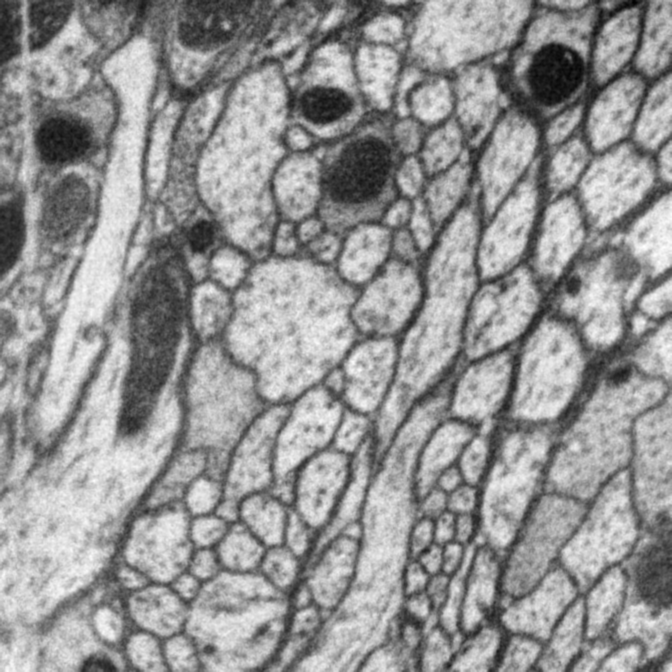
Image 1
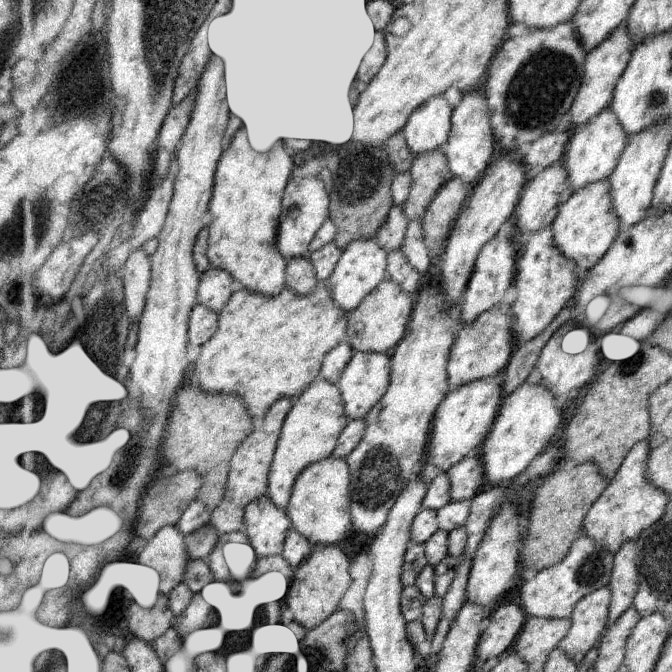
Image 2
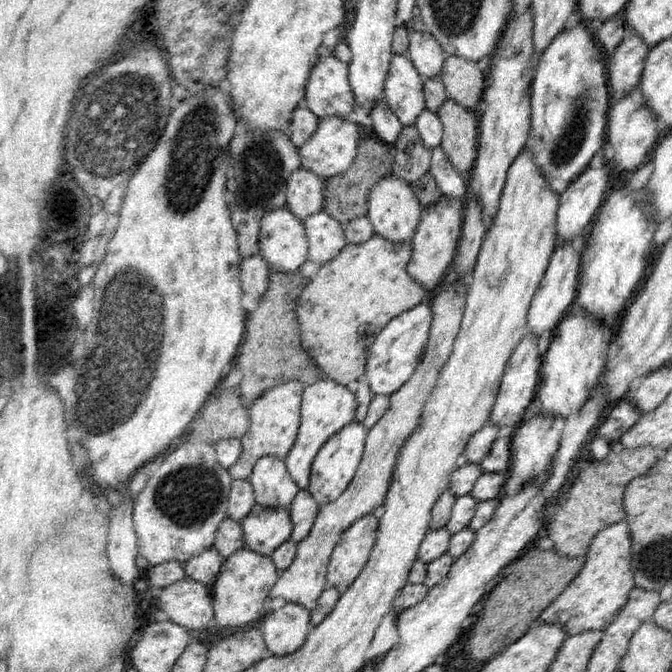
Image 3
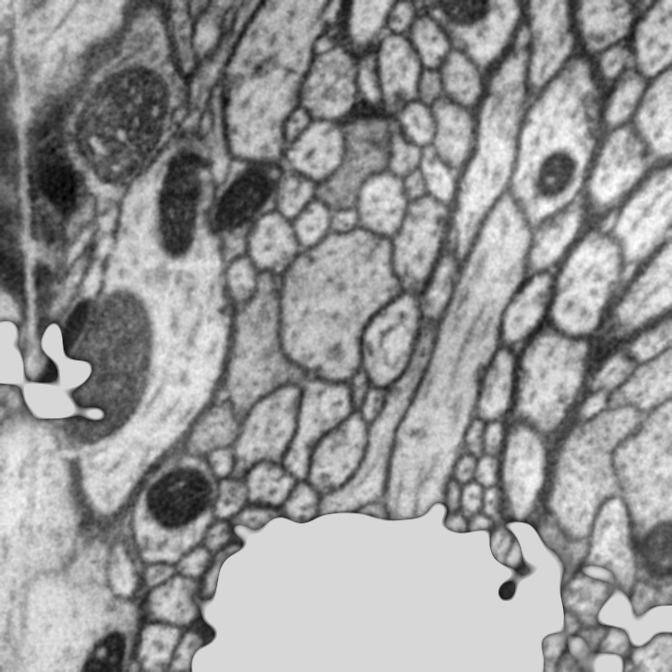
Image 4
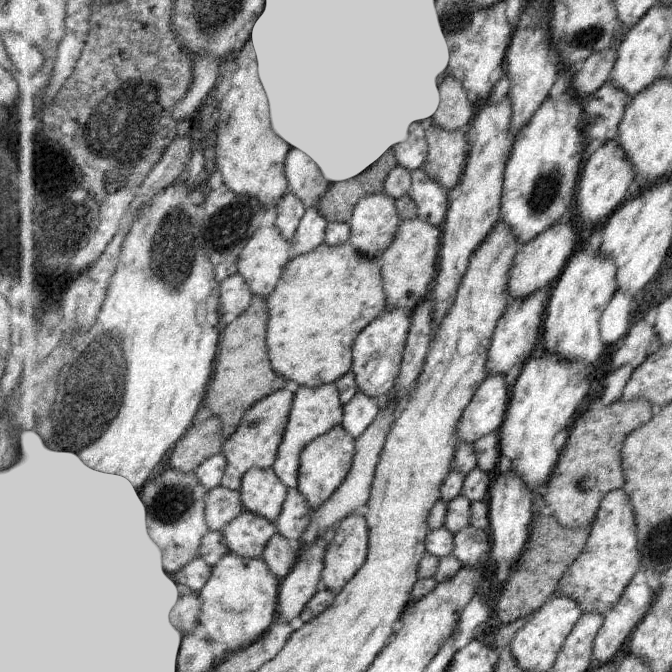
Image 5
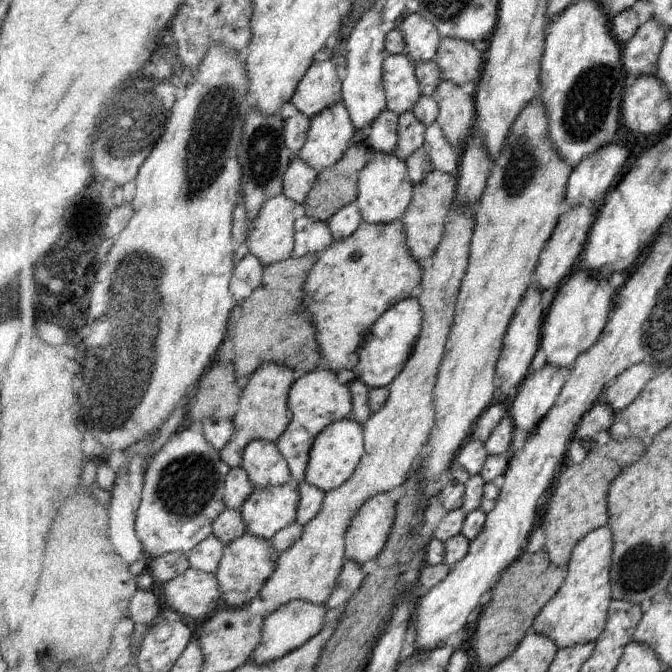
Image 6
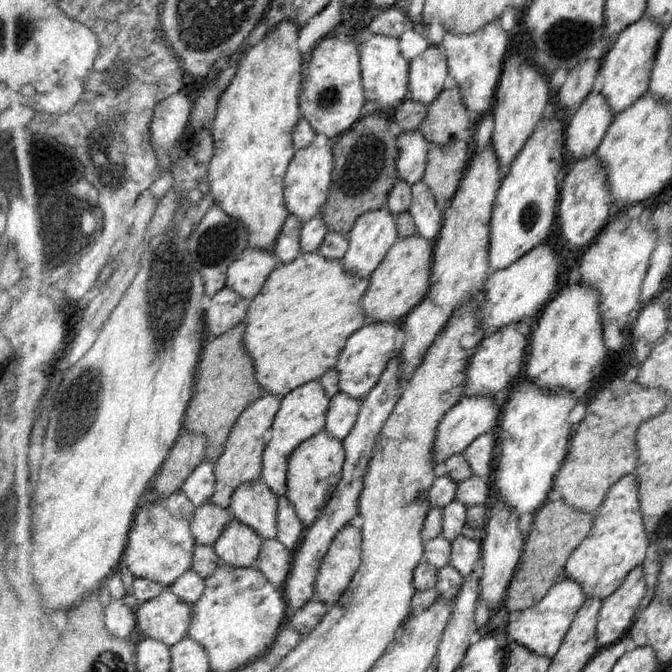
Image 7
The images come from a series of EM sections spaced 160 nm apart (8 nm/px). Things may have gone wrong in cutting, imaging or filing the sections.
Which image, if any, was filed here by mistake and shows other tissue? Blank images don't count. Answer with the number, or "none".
none

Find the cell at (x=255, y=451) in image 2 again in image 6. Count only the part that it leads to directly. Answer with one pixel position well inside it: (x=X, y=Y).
(x=264, y=414)

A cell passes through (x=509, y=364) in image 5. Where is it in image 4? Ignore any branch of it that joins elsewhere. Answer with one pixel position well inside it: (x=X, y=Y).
(x=525, y=315)

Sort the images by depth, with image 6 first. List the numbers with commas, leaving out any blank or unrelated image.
6, 3, 4, 5, 7, 1, 2

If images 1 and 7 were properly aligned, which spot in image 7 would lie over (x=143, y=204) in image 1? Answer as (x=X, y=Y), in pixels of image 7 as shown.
(x=148, y=216)

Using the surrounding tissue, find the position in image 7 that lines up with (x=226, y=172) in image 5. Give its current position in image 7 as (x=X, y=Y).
(x=226, y=175)

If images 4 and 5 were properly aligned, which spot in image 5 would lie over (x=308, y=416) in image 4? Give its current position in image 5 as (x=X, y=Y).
(x=301, y=415)

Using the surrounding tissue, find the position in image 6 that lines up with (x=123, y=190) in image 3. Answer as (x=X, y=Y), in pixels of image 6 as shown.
(x=129, y=188)

